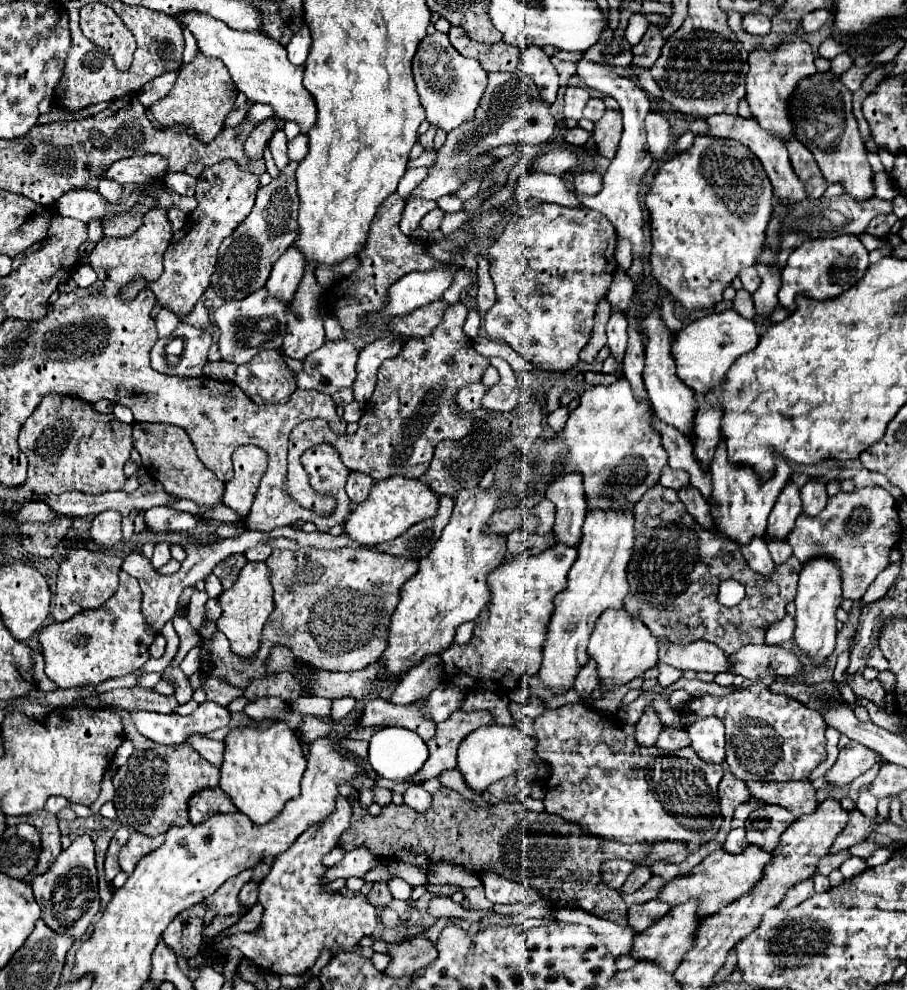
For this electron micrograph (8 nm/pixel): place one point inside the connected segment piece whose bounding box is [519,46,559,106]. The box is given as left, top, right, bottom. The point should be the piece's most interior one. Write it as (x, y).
(535, 63)

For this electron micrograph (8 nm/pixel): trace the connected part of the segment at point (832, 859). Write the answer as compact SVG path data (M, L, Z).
M843 850L843 852L839 852L839 854L827 854L825 858L821 858L821 862L817 864L817 870L815 870L815 874L823 874L823 876L829 876L829 872L831 870L835 870L835 868L839 868L847 858L849 858L851 854L847 852L847 850Z

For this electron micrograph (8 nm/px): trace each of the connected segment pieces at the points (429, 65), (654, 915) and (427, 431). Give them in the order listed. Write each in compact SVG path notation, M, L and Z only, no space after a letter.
M435 32L433 36L425 36L417 48L417 54L413 58L413 74L415 74L415 84L417 84L417 92L419 92L419 102L421 106L425 108L425 114L427 114L427 122L431 126L435 126L437 130L443 130L443 132L451 132L455 130L455 126L461 126L469 120L475 118L475 110L481 102L481 96L485 92L485 86L487 86L487 72L481 68L481 64L473 58L465 58L461 56L449 42L447 34L441 34L441 32Z
M659 898L655 900L649 900L645 904L635 904L635 906L629 906L629 912L627 912L627 922L629 922L629 928L633 928L637 934L647 930L653 922L657 922L663 914L669 912L669 904L667 902L661 902Z
M457 302L445 310L443 322L433 330L429 338L409 338L395 358L385 360L377 372L377 386L365 414L359 420L355 434L336 435L325 420L313 418L301 422L289 436L289 494L307 510L315 514L332 514L336 500L330 494L319 494L311 488L309 476L301 466L301 454L317 444L331 444L343 464L351 472L363 472L373 480L385 480L389 476L421 478L433 458L433 448L441 440L463 438L473 428L473 418L461 418L455 410L453 394L459 388L479 382L489 366L489 358L475 352L471 340L463 332L467 308Z

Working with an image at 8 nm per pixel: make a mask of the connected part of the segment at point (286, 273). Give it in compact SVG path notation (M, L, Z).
M297 244L289 246L289 250L273 264L271 276L265 284L269 294L273 294L281 300L291 300L297 286L301 284L303 266L305 266L305 258L303 258L301 250L297 248Z

